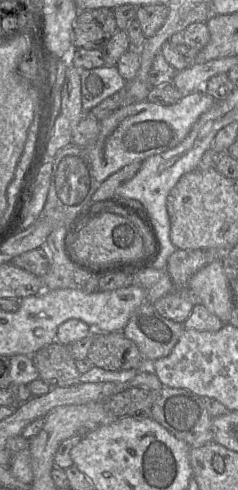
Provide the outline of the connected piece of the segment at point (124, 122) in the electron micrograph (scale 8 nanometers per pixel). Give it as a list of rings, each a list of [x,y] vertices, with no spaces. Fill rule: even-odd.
[[[205,92],[185,94],[174,105],[157,105],[147,101],[123,106],[107,118],[100,120],[100,139],[94,145],[86,145],[91,158],[95,177],[99,183],[124,166],[135,161],[144,161],[152,155],[161,154],[177,147],[190,133],[200,116],[211,109],[217,100]]]

